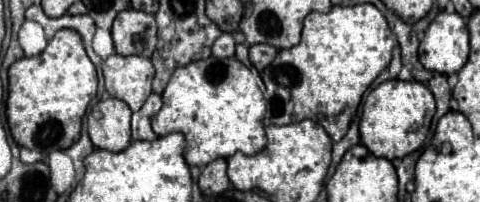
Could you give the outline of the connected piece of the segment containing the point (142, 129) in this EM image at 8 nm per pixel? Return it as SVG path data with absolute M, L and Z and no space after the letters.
M151 93L145 101L145 105L134 112L131 118L131 136L132 141L145 140L153 141L157 139L157 135L151 129L151 119L157 115L161 105L161 97L157 93Z

